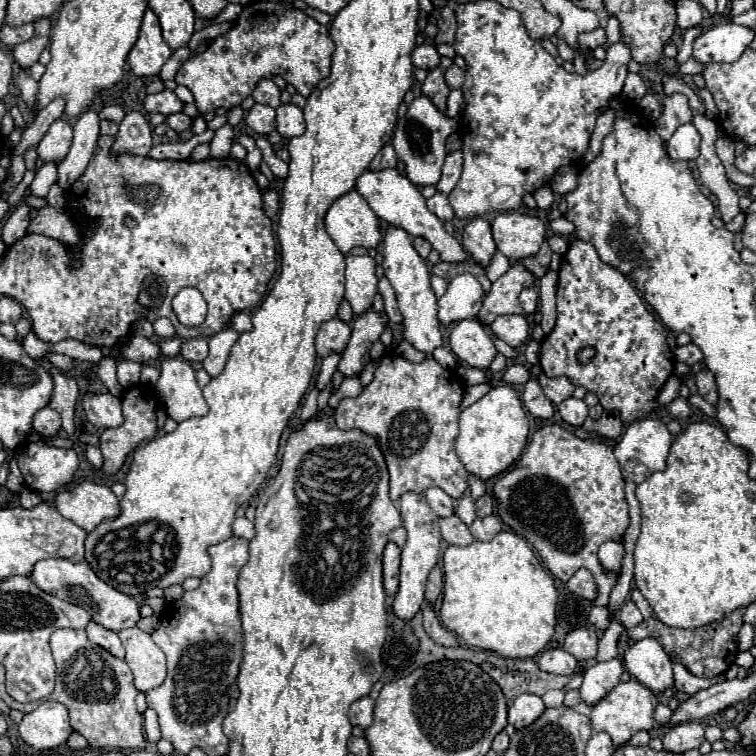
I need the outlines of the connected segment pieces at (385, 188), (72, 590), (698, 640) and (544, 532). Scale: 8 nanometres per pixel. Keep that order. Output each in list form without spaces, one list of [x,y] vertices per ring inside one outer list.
[[[367,170],[357,178],[355,190],[369,202],[371,210],[381,220],[385,220],[387,224],[391,224],[395,228],[403,228],[411,236],[425,238],[433,246],[433,250],[439,252],[441,260],[453,262],[453,264],[469,260],[469,254],[463,250],[463,246],[457,242],[457,238],[453,234],[449,234],[445,230],[443,222],[425,206],[425,198],[421,196],[419,188],[415,184],[411,184],[405,176],[401,176],[397,170],[379,170],[379,172]]]
[[[63,558],[39,560],[35,564],[33,572],[31,572],[31,580],[43,592],[49,592],[49,594],[53,594],[53,596],[57,596],[57,598],[61,598],[65,602],[73,602],[73,604],[85,608],[93,616],[93,622],[97,622],[103,628],[109,628],[113,632],[121,632],[125,628],[133,628],[141,620],[137,600],[131,598],[131,596],[125,596],[123,592],[119,592],[113,586],[105,584],[103,580],[99,580],[95,576],[95,572],[89,568],[87,562],[73,564],[73,562],[63,560]]]
[[[635,582],[636,587],[631,592],[631,600],[637,604],[637,608],[641,610],[641,614],[643,614],[643,622],[637,626],[637,628],[633,628],[633,630],[629,630],[629,636],[633,638],[633,640],[643,640],[643,638],[655,638],[655,640],[659,640],[661,642],[661,646],[663,646],[663,650],[673,658],[673,662],[681,662],[689,672],[693,672],[695,676],[703,676],[703,678],[713,678],[713,676],[719,676],[719,674],[725,674],[727,670],[729,670],[729,666],[735,662],[735,654],[737,654],[737,632],[739,632],[739,628],[743,626],[743,612],[745,612],[745,608],[737,608],[737,610],[733,610],[727,618],[723,618],[723,620],[719,620],[719,622],[711,622],[711,624],[705,624],[705,626],[699,626],[699,628],[691,628],[691,630],[681,630],[681,628],[671,628],[671,626],[667,626],[667,624],[663,624],[661,620],[657,620],[657,616],[653,614],[653,610],[651,610],[651,606],[649,606],[649,602],[643,598],[643,594],[639,592],[639,588],[637,588],[637,582]]]
[[[551,424],[537,430],[523,450],[519,458],[519,466],[509,468],[503,472],[503,476],[495,482],[493,496],[497,500],[497,510],[501,520],[519,536],[527,538],[535,550],[539,552],[545,566],[551,570],[551,574],[567,582],[579,568],[587,568],[597,584],[597,597],[593,604],[607,606],[609,604],[609,592],[619,580],[619,574],[605,572],[597,550],[603,542],[609,540],[621,540],[625,530],[629,528],[629,506],[623,494],[625,478],[621,474],[621,468],[617,464],[617,458],[613,456],[613,448],[605,446],[601,440],[581,440],[573,432],[565,430],[563,426]]]

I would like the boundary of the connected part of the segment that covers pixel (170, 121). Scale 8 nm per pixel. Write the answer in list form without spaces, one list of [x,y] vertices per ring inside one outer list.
[[[177,112],[177,114],[167,116],[167,126],[169,126],[169,128],[173,128],[177,134],[181,134],[181,132],[189,130],[189,128],[191,128],[191,124],[193,124],[193,120],[191,120],[185,112]]]

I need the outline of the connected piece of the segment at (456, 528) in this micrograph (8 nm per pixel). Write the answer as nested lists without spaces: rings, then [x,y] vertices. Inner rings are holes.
[[[455,514],[449,518],[439,518],[439,528],[441,528],[441,536],[447,544],[469,546],[473,542],[469,528]]]

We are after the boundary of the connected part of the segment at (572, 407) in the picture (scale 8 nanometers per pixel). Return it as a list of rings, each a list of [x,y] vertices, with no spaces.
[[[567,398],[557,406],[561,418],[571,426],[583,426],[587,418],[587,404],[577,398]]]

